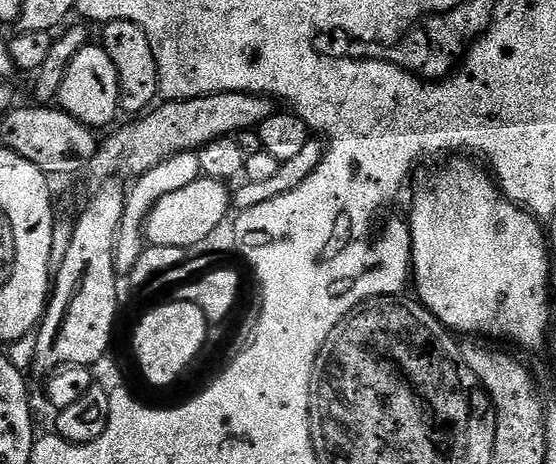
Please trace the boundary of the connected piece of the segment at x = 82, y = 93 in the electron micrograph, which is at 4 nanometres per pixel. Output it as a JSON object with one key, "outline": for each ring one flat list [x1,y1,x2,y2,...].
{"outline":[[100,43,84,45,71,59,63,75,63,83,57,92,56,104,64,113,79,119,79,123,88,125,94,131,101,131,104,125,111,124,119,117,121,107,119,75,115,71,115,63,111,63,111,55,107,55,107,51]]}

